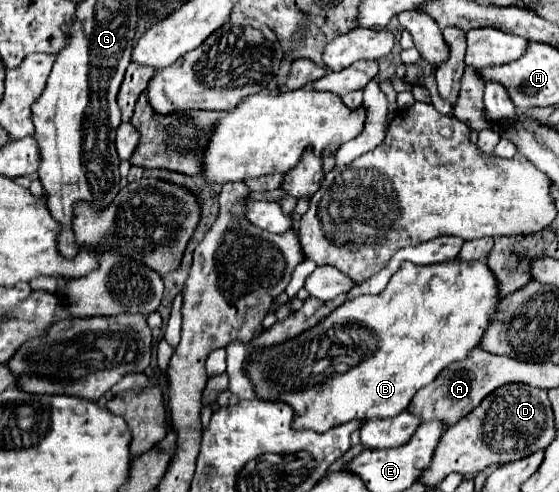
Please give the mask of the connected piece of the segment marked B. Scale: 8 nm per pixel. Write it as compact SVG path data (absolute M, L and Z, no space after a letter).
M459 257L451 259L449 263L433 263L433 265L415 265L415 263L403 263L403 267L391 277L389 285L379 293L379 295L359 295L353 301L347 301L343 305L339 305L329 317L325 317L321 323L317 323L313 329L301 333L299 337L283 343L283 345L275 345L275 347L267 347L263 351L257 351L253 355L249 355L245 359L245 373L247 377L253 381L259 399L269 399L269 401L285 401L293 407L295 411L295 421L293 427L295 429L313 429L313 431L327 431L335 425L353 421L353 419L373 419L373 417L395 417L401 411L405 411L413 399L413 395L429 385L445 367L449 367L449 363L461 361L465 357L469 357L469 351L477 349L481 343L481 335L485 333L485 327L489 327L489 319L493 317L493 311L497 309L497 303L501 301L499 295L499 281L493 275L493 271L489 269L489 265L485 261L473 261L473 263L465 263Z

